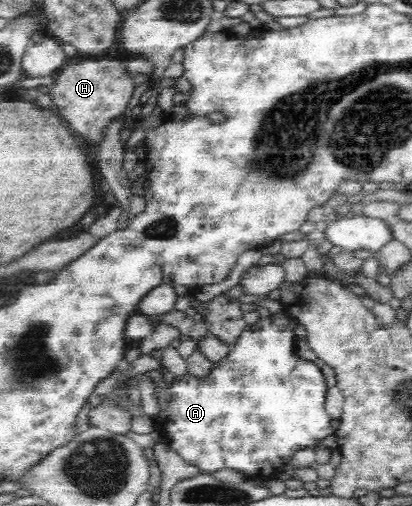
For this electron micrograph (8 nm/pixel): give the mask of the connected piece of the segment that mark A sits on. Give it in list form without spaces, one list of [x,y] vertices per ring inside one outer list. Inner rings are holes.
[[[283,311],[277,314],[270,313],[268,317],[261,317],[255,324],[246,326],[239,338],[239,342],[232,346],[231,352],[223,360],[214,363],[205,376],[199,377],[187,372],[183,376],[167,376],[154,386],[154,398],[157,399],[157,405],[159,406],[157,415],[153,418],[155,428],[162,431],[165,436],[165,442],[179,456],[182,456],[189,464],[197,466],[201,473],[211,475],[215,474],[215,472],[221,472],[221,470],[235,470],[235,472],[244,474],[246,478],[259,473],[270,476],[273,471],[279,469],[282,465],[290,464],[295,452],[307,447],[315,448],[323,438],[333,434],[334,429],[330,423],[332,418],[325,411],[327,385],[323,373],[315,363],[301,359],[295,354],[294,323],[293,319]]]

